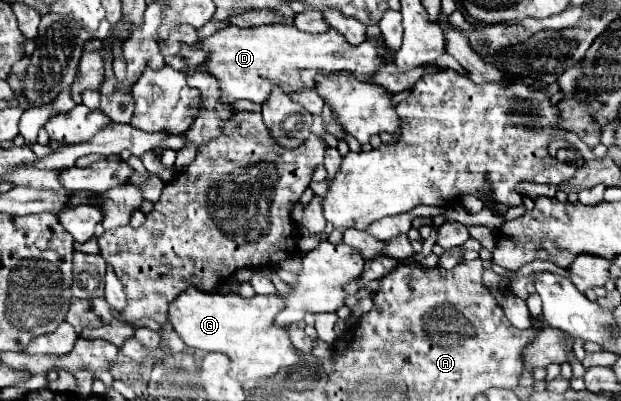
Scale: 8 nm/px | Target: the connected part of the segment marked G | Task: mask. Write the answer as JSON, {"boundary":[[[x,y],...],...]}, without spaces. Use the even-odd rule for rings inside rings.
{"boundary":[[[190,286],[170,302],[168,318],[186,346],[200,348],[204,352],[224,352],[232,360],[230,374],[234,374],[234,378],[240,382],[246,382],[262,376],[272,376],[280,368],[292,366],[294,356],[298,356],[298,350],[288,336],[288,328],[274,322],[282,306],[284,302],[280,296],[242,298],[236,294],[220,292],[208,294]]]}

